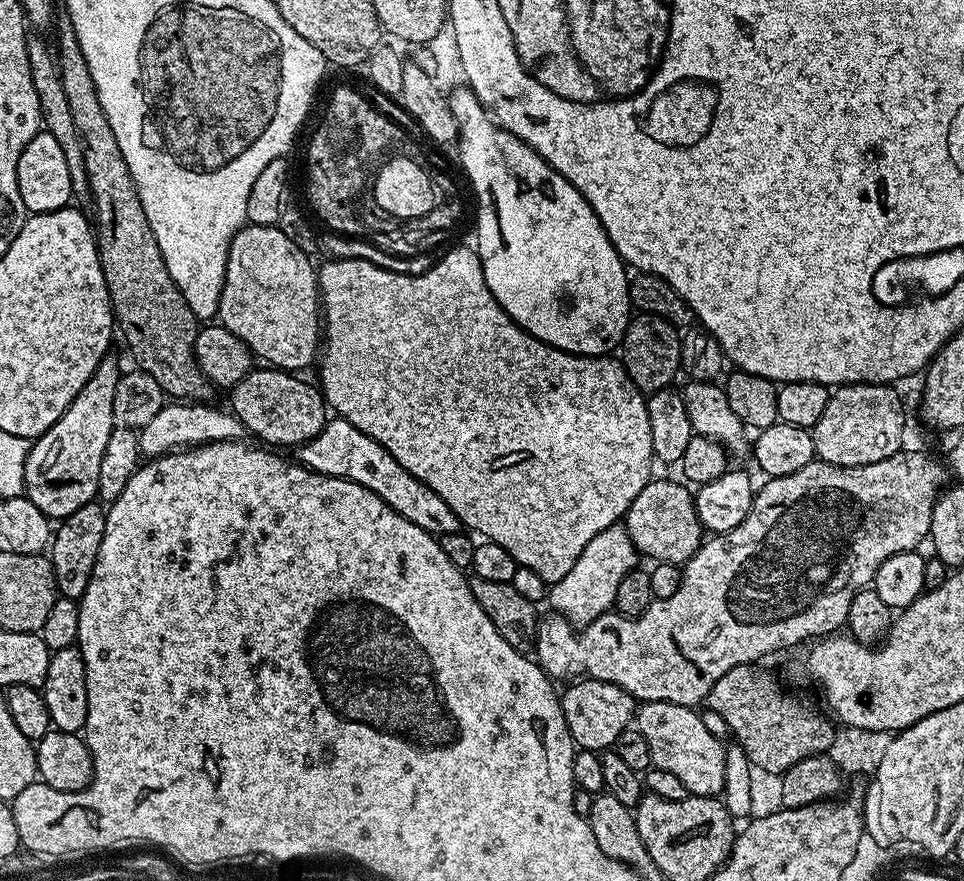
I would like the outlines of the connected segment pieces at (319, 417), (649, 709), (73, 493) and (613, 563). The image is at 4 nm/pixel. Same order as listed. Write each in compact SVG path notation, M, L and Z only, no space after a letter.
M256 366L246 374L246 378L242 378L242 382L230 389L230 411L240 419L245 433L253 432L260 439L257 441L268 446L281 444L284 448L295 449L310 442L324 429L330 419L330 409L324 393L315 383L307 384L296 376L299 375L283 368Z
M674 702L641 703L636 709L634 728L649 743L653 765L675 774L694 796L719 797L724 791L726 773L725 745L706 730L695 707Z
M106 355L98 362L94 374L78 390L62 418L32 441L26 458L24 495L53 521L59 522L97 499L98 468L114 427L114 390L118 390L122 375L122 367L114 356Z
M623 523L612 524L602 534L594 534L590 542L586 542L586 550L578 554L578 562L557 584L551 585L551 611L559 614L573 626L587 626L609 611L615 605L618 586L622 578L637 567L638 553L630 538L627 527Z

